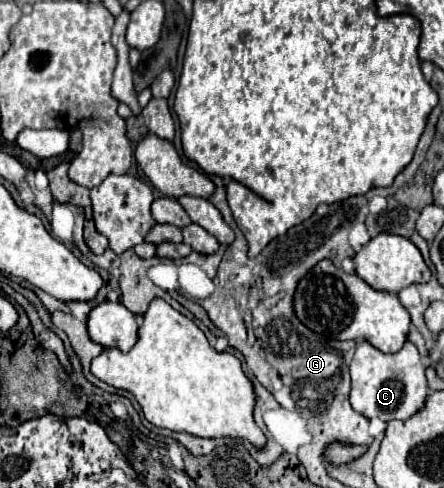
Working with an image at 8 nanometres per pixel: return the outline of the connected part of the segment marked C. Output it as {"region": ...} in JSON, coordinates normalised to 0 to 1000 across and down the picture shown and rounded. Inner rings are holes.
{"region":[[[827,699],[804,707],[804,719],[791,740],[791,834],[822,850],[827,859],[858,859],[867,867],[885,859],[917,859],[944,846],[962,822],[962,777],[957,777],[957,744],[939,723],[926,699],[912,699],[908,715],[894,723],[858,723]]]}

